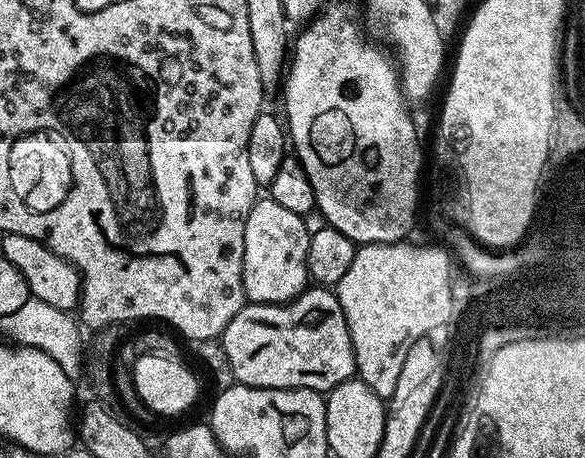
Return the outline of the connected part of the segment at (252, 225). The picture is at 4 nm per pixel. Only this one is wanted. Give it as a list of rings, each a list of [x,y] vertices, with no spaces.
[[[261,197],[253,204],[243,229],[243,289],[249,303],[290,303],[306,290],[311,231],[305,228],[305,222],[271,198]]]

